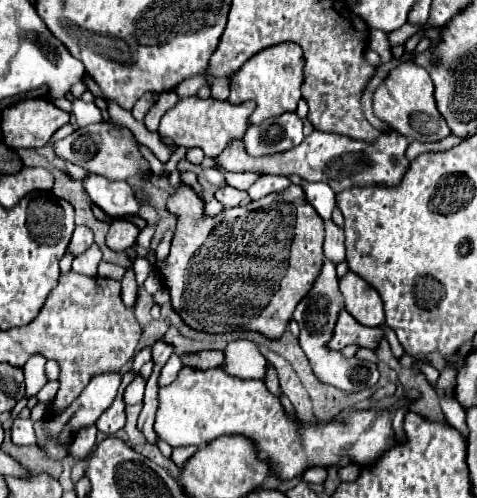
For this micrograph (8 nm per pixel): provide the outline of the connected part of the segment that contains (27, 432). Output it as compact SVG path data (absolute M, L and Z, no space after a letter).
M20 418L14 420L14 424L12 424L12 442L18 444L18 446L36 444L32 420L20 420Z

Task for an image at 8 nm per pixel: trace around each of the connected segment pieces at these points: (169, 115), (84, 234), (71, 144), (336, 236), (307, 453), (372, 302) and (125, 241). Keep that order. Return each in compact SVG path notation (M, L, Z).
M188 96L188 98L182 98L174 108L170 108L162 116L158 132L162 136L172 138L178 146L200 148L206 156L216 158L226 146L230 146L232 140L240 140L244 136L244 132L248 128L248 118L254 112L254 108L256 108L254 100L234 106L228 100L220 102L220 100L214 100L214 98L200 100L196 96Z
M76 226L68 250L70 250L74 256L78 256L78 254L82 254L92 242L94 242L94 240L92 240L92 230L86 228L86 226Z
M90 124L78 128L74 134L58 140L52 144L54 154L66 162L78 164L92 174L100 174L108 180L126 180L130 176L146 176L150 174L150 164L140 154L140 148L132 136L132 132L124 126L110 126L110 124Z
M326 222L326 242L324 242L324 254L328 260L334 260L334 264L340 264L344 260L346 248L344 248L344 232L332 222Z
M184 366L178 374L178 378L166 386L160 388L160 406L156 412L156 422L154 430L156 434L166 440L170 446L204 446L218 436L234 436L242 434L246 438L252 438L256 444L256 456L258 460L266 462L270 470L280 478L280 480L292 480L296 476L302 476L304 470L312 466L320 468L330 468L338 464L344 456L350 458L352 462L360 466L368 466L374 460L378 460L394 442L394 430L392 430L392 412L390 408L380 408L380 410L354 410L352 414L346 414L342 418L332 418L330 422L314 422L306 424L302 418L296 414L290 416L286 414L282 402L278 396L274 396L264 382L260 380L240 380L234 376L228 376L222 368L212 368L212 370L194 370Z
M348 272L340 280L340 292L344 296L346 310L356 318L358 324L378 328L384 324L384 310L378 292L366 284L354 272Z
M114 220L106 234L106 246L114 252L124 252L126 248L130 248L136 242L138 234L140 234L140 230L136 224L132 224L128 220Z

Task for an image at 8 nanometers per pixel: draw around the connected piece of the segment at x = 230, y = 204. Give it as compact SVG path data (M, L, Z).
M220 186L214 196L216 196L218 202L224 204L224 208L234 208L234 206L250 202L250 198L248 198L246 192L240 192L240 190L232 188L232 186Z

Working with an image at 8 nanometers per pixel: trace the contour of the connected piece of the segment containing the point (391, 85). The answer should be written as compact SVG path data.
M400 62L396 68L390 70L390 74L384 78L384 82L374 94L374 114L394 132L410 140L440 142L442 138L452 134L446 120L436 110L434 86L430 74L424 68L416 66L414 62Z

